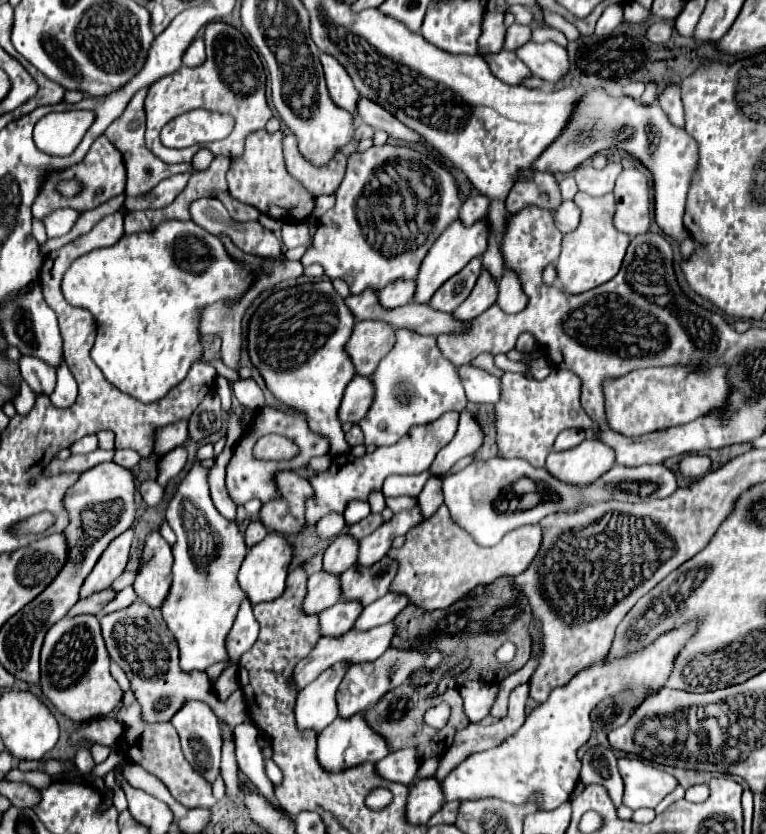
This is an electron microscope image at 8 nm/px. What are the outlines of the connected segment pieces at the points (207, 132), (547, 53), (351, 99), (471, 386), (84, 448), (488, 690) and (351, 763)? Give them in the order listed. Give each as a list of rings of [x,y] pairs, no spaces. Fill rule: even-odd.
[[[195,109],[170,120],[162,132],[160,142],[166,148],[188,148],[226,138],[234,127],[234,119],[226,114]]]
[[[529,41],[516,50],[516,56],[532,70],[534,76],[546,82],[558,82],[570,72],[570,60],[564,46],[556,42],[536,44]]]
[[[322,54],[322,66],[324,66],[324,76],[326,76],[326,86],[328,86],[328,92],[330,92],[330,98],[336,106],[348,110],[356,122],[358,118],[358,112],[356,112],[356,106],[358,106],[358,90],[354,88],[352,84],[352,78],[346,74],[344,66],[334,60],[332,56],[328,54]]]
[[[458,366],[466,398],[476,404],[494,404],[500,398],[500,380],[476,366]]]
[[[84,436],[80,438],[78,442],[74,442],[74,446],[70,446],[70,452],[72,454],[88,454],[88,452],[94,452],[98,448],[98,440],[96,436]]]
[[[466,682],[460,688],[464,698],[464,712],[470,722],[480,722],[490,714],[490,706],[496,696],[496,686],[484,686],[482,682]]]
[[[356,714],[356,718],[350,718],[350,720],[336,718],[330,726],[326,726],[326,730],[322,730],[318,734],[316,758],[328,772],[342,772],[346,768],[354,768],[354,766],[360,766],[366,762],[376,764],[388,752],[390,750],[388,750],[388,744],[384,742],[384,738],[380,734],[376,734],[374,730],[370,730],[370,726],[368,726],[368,722],[364,722],[362,714]]]

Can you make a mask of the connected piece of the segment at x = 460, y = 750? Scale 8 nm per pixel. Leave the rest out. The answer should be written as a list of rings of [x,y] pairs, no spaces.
[[[522,684],[510,694],[506,718],[502,718],[494,724],[488,724],[488,726],[468,724],[466,728],[458,730],[454,744],[442,756],[438,770],[434,772],[434,778],[438,782],[442,782],[450,774],[450,770],[462,762],[462,758],[468,758],[470,754],[488,750],[490,746],[498,746],[504,738],[514,734],[518,730],[518,726],[524,724],[524,718],[526,718],[524,704],[526,704],[526,700],[528,700],[528,684]]]

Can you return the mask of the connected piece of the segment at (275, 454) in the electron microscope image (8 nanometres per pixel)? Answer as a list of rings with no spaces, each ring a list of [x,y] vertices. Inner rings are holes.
[[[278,434],[262,436],[254,446],[254,456],[260,460],[288,460],[298,454],[298,446]]]

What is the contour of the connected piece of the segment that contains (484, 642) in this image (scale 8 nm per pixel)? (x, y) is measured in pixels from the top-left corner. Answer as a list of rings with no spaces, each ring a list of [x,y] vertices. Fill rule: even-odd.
[[[498,578],[490,586],[476,588],[468,598],[460,600],[458,604],[446,608],[446,610],[418,610],[416,606],[406,606],[396,618],[394,618],[394,638],[392,648],[416,648],[416,650],[438,650],[444,652],[450,660],[470,658],[472,666],[468,672],[476,672],[476,680],[498,684],[508,674],[520,670],[528,658],[530,658],[530,606],[528,600],[514,588],[512,578]],[[442,640],[442,642],[436,642]],[[506,640],[516,644],[516,658],[510,664],[500,664],[496,660],[496,650]]]

